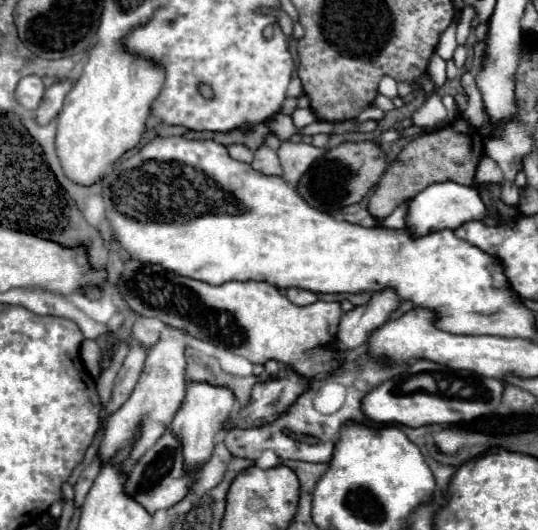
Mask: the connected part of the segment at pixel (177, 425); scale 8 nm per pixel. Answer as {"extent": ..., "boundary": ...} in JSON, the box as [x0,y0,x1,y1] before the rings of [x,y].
{"extent":[171,381,237,469],"boundary":[[[189,381],[185,389],[185,401],[179,407],[171,429],[183,443],[183,457],[187,469],[199,469],[213,453],[215,439],[223,429],[223,423],[237,411],[237,397],[229,387],[209,385],[205,381]]]}

